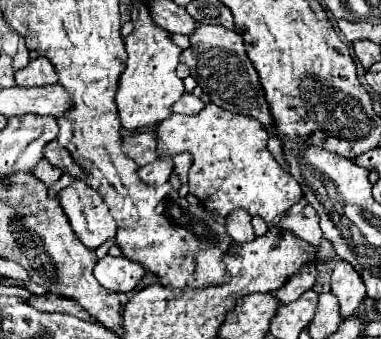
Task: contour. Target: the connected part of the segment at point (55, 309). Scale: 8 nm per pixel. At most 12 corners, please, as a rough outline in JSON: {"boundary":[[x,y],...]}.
{"boundary":[[33,295],[27,305],[45,313],[69,313],[85,321],[79,305],[57,295]]}

